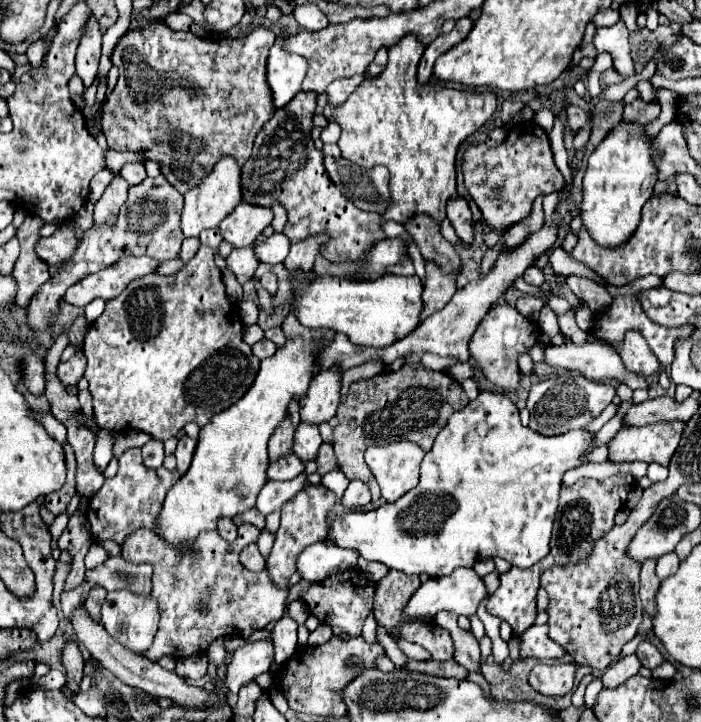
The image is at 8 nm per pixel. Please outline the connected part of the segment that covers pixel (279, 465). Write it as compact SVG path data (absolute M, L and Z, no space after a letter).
M288 454L286 458L280 458L278 462L272 462L268 466L268 478L270 480L292 480L304 470L304 462L300 462L298 456Z

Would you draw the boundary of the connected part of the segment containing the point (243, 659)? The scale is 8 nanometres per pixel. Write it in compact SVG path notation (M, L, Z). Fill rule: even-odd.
M254 642L244 648L236 648L232 654L232 662L226 666L226 688L230 700L236 698L238 690L246 686L256 676L270 670L274 660L274 648L270 642Z

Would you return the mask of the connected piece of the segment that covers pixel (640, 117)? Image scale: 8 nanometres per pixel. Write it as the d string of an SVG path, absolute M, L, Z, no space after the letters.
M632 102L624 106L624 120L636 120L636 122L652 122L660 116L660 104L658 102Z

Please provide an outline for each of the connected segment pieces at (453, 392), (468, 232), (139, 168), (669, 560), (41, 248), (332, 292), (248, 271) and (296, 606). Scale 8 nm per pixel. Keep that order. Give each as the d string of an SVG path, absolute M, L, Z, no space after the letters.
M420 364L402 366L396 372L380 372L368 380L354 382L348 388L346 402L342 402L336 412L338 426L334 428L332 446L340 470L348 480L362 480L370 488L374 502L380 500L380 488L372 476L372 470L364 462L364 450L368 446L408 440L428 452L450 414L466 404L468 396L464 394L460 382L452 380L444 372L428 372Z
M456 196L448 200L448 218L456 228L456 234L462 238L462 242L470 244L474 236L474 228L472 228L472 212L466 198Z
M124 164L122 168L122 176L128 184L140 184L146 180L146 168L144 164Z
M672 552L672 554L664 554L664 556L658 560L658 564L656 564L656 576L658 576L660 580L670 578L672 574L676 574L678 564L680 564L680 560L678 560L678 556L676 556L674 552Z
M62 226L60 230L56 230L52 236L42 238L36 244L36 252L38 256L46 262L46 264L64 264L70 260L70 256L76 252L78 248L78 240L72 234L70 228Z
M386 274L376 280L348 280L322 276L314 280L290 306L296 308L300 324L308 328L330 328L344 332L354 344L384 348L412 334L422 322L422 282L418 276Z
M252 246L232 250L232 254L226 258L226 262L232 268L232 272L236 274L240 284L246 284L254 276L254 272L256 272L256 268L260 264L260 260L258 260Z
M294 600L290 606L288 606L288 616L292 616L298 624L304 624L306 618L308 618L308 608L302 600Z

